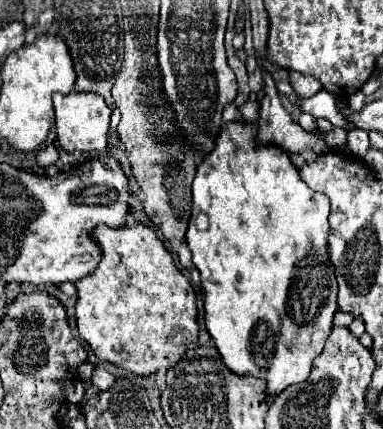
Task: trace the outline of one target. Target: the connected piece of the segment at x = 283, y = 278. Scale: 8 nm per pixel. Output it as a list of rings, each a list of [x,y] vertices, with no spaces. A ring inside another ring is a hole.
[[[231,121],[225,125],[225,129],[219,133],[215,147],[211,153],[207,153],[203,157],[203,161],[197,165],[197,173],[195,173],[195,181],[193,181],[193,213],[189,219],[189,229],[187,229],[187,245],[193,253],[193,265],[199,269],[201,273],[201,287],[205,293],[205,325],[209,335],[215,341],[217,351],[221,353],[225,365],[235,371],[237,375],[255,375],[259,379],[267,381],[267,393],[269,397],[281,393],[287,385],[293,383],[301,383],[309,377],[311,371],[311,363],[317,355],[321,355],[325,341],[331,333],[333,327],[333,315],[339,309],[337,307],[337,277],[333,271],[333,265],[329,261],[329,199],[327,195],[321,195],[313,189],[307,187],[305,181],[301,181],[299,175],[299,167],[291,161],[291,153],[287,153],[285,149],[273,145],[273,143],[265,143],[259,145],[255,143],[255,133],[257,133],[257,121]],[[203,213],[209,219],[209,227],[207,231],[197,231],[195,227],[195,219],[197,215]]]

